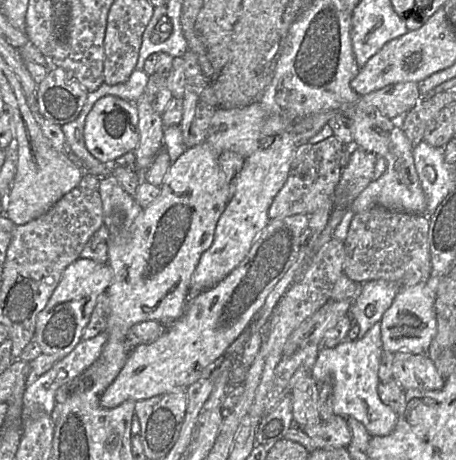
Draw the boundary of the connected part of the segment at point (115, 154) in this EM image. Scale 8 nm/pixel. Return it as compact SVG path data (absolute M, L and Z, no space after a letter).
M107 95L99 99L91 111L89 112L84 127L84 141L87 150L95 157L98 161L103 164L115 164L115 160L122 155L135 151L139 143L139 116L138 110L134 103L121 99L113 95Z

